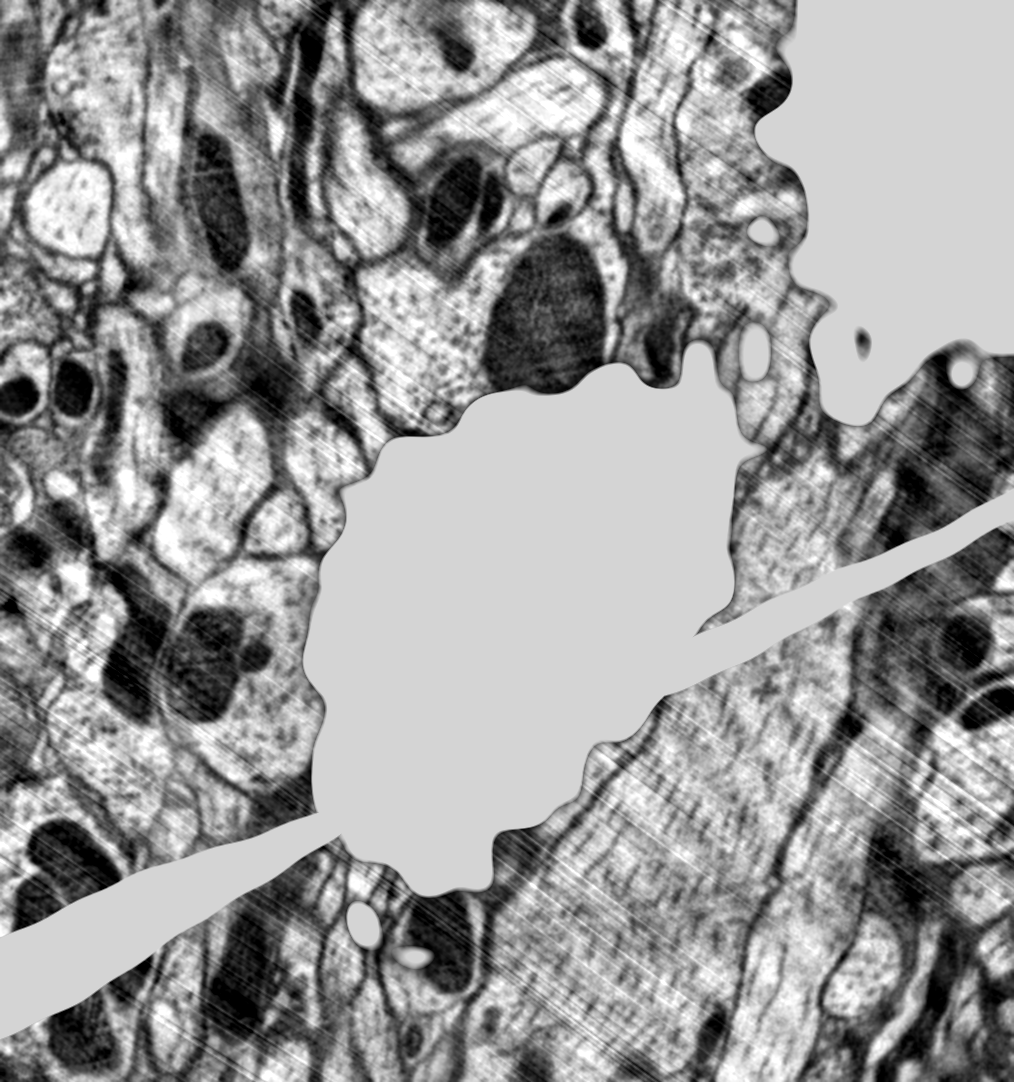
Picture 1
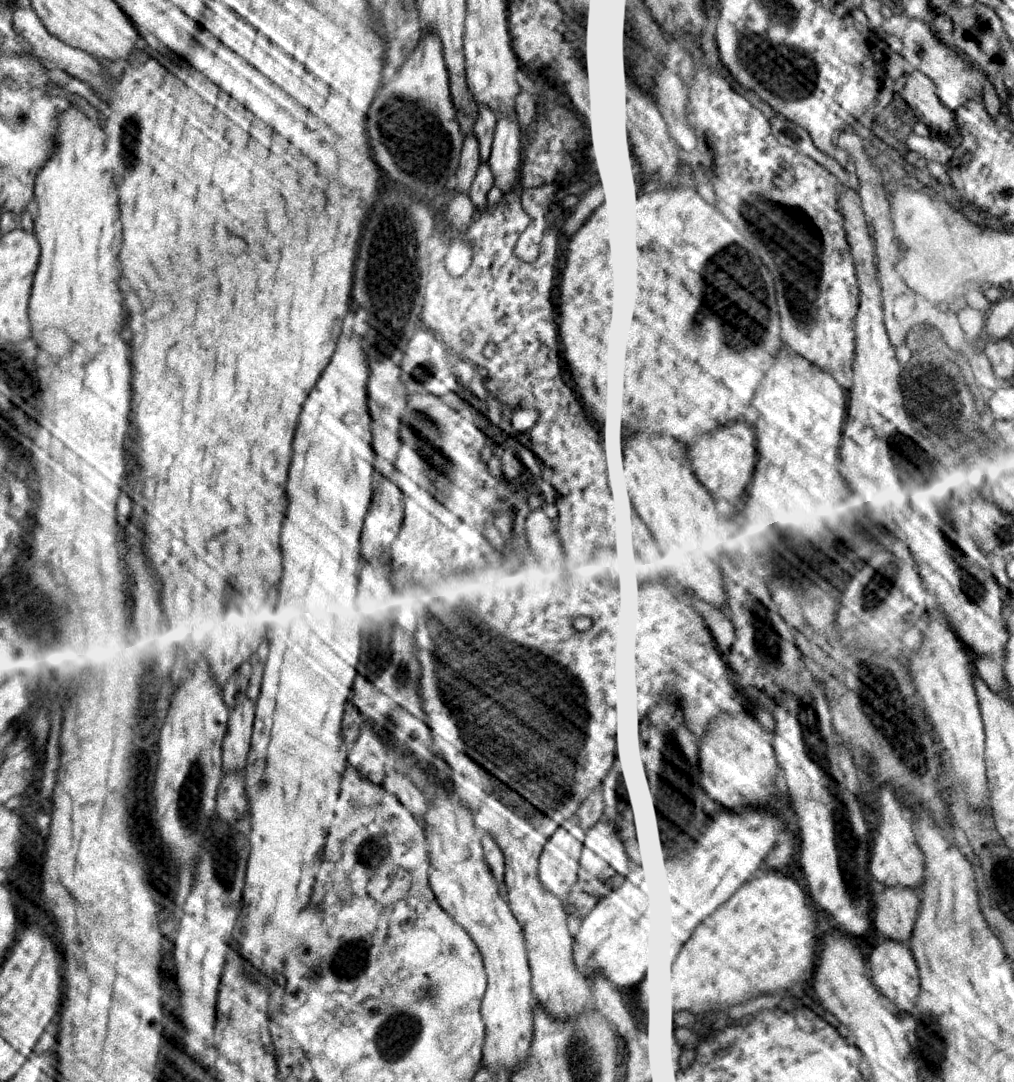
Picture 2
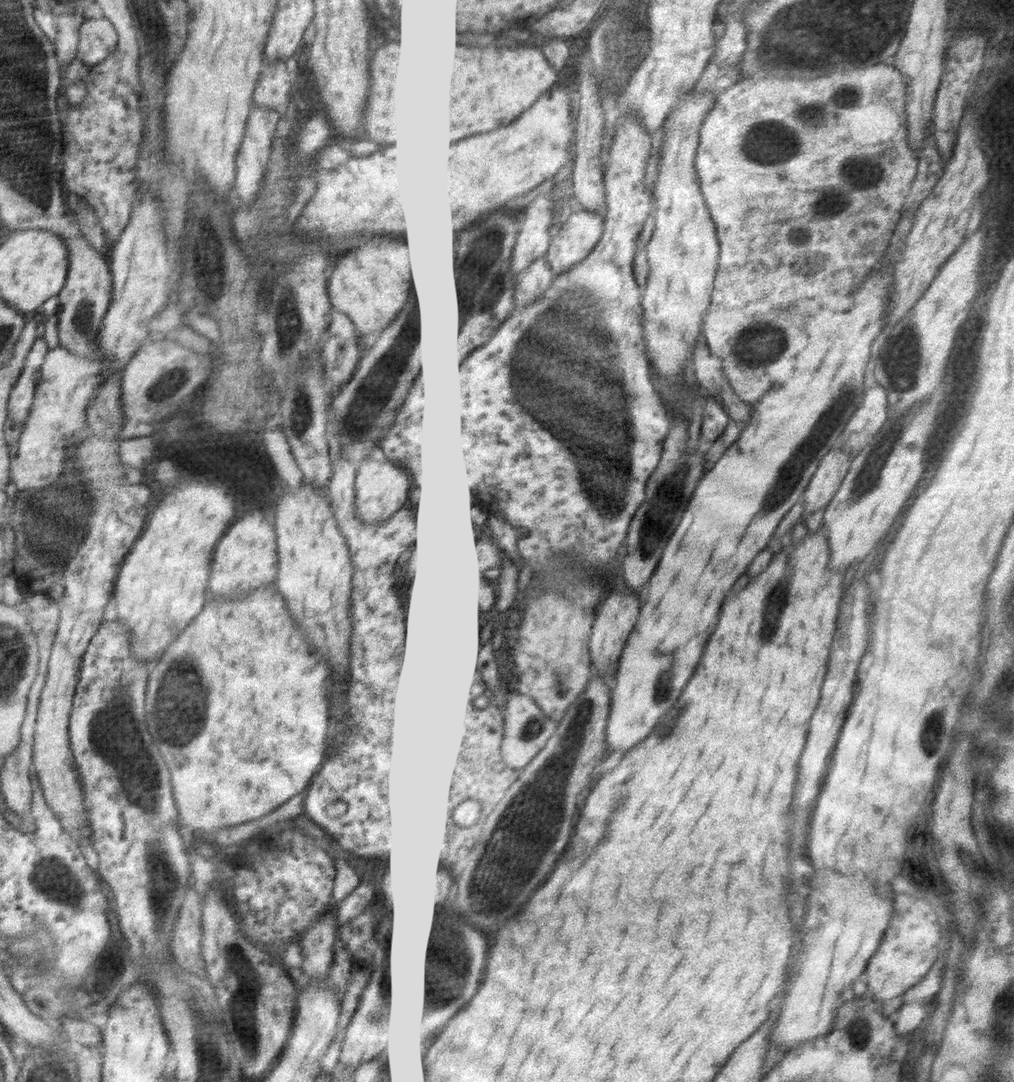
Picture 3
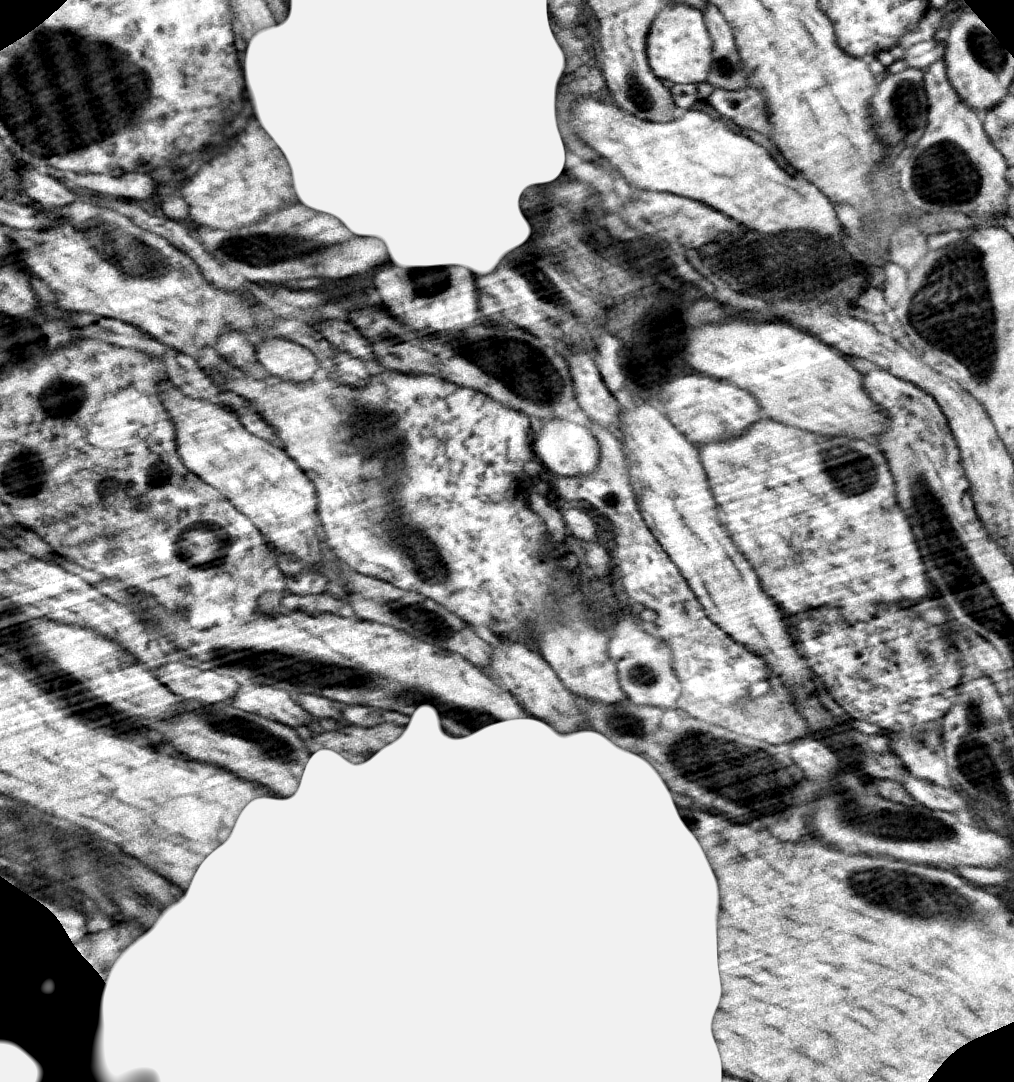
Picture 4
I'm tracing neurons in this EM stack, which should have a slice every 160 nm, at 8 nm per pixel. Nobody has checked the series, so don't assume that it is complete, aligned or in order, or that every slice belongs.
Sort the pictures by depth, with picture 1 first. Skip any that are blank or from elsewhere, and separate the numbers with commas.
1, 2, 3, 4

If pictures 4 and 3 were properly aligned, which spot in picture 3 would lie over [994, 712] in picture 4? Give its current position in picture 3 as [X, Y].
[228, 990]

